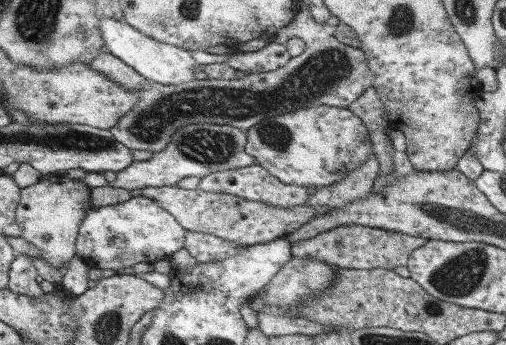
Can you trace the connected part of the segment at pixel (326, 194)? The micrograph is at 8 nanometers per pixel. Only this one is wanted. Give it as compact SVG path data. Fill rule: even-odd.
M372 154L366 156L366 158L368 160L358 164L358 168L354 168L344 180L316 190L306 200L306 204L314 206L316 216L326 214L326 212L330 212L336 206L344 206L350 200L366 198L370 194L372 180L376 178L376 172L378 172L378 162L376 162L376 158Z

